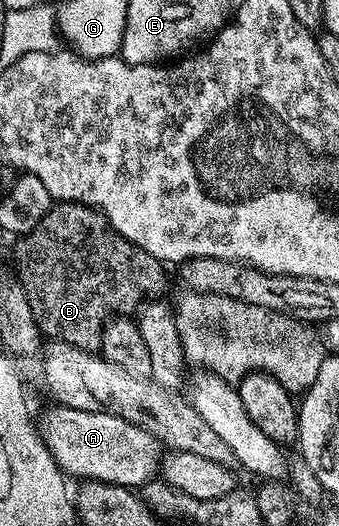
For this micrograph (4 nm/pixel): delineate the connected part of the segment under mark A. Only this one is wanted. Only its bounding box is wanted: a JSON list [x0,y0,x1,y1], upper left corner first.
[37,403,161,487]

